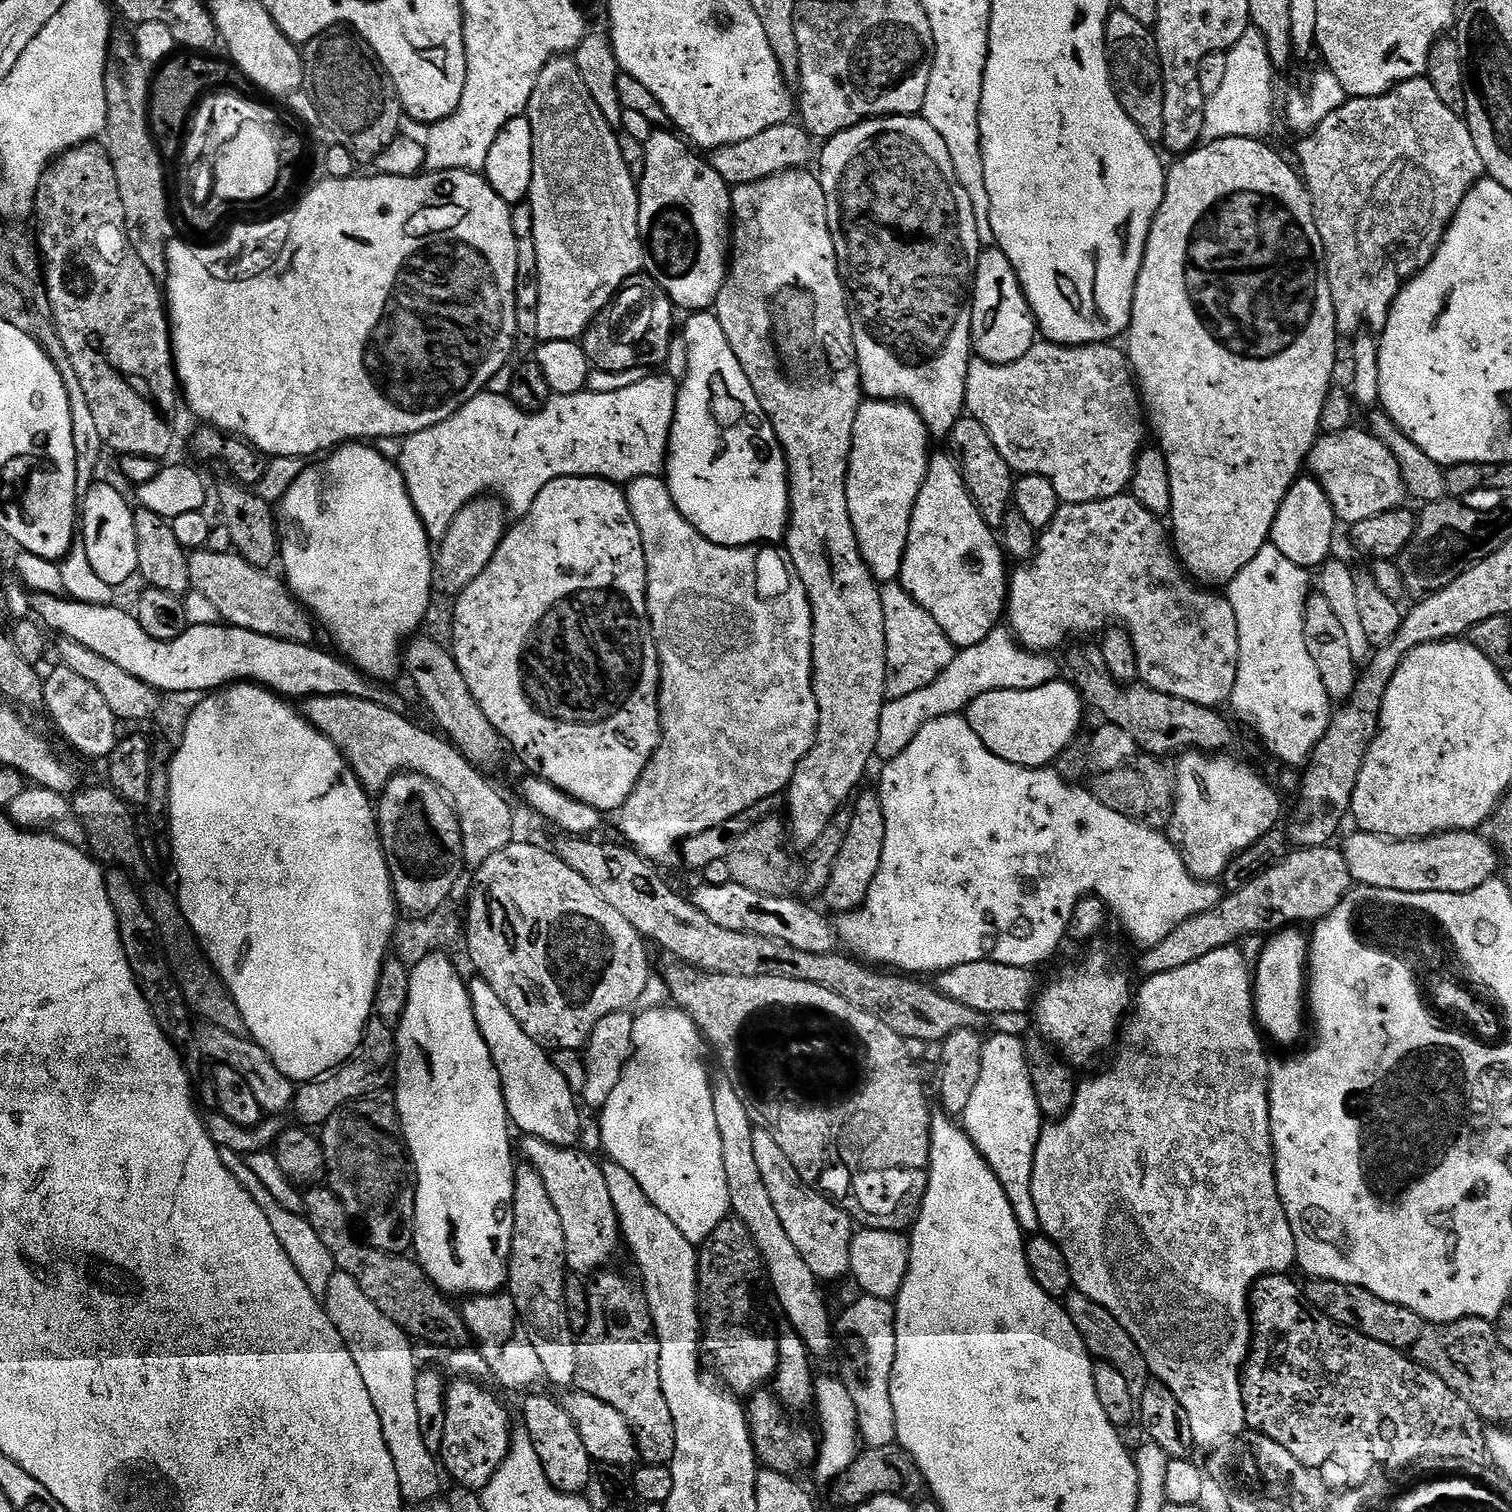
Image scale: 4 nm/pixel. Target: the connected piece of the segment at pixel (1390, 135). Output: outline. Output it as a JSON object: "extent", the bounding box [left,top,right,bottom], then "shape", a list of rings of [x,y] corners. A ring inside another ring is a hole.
{"extent":[1296,79,1485,334],"shape":[[[1426,79],[1407,80],[1396,85],[1389,92],[1382,96],[1357,96],[1344,101],[1344,105],[1330,118],[1326,118],[1317,128],[1303,137],[1304,140],[1296,148],[1296,156],[1300,159],[1298,171],[1308,188],[1308,196],[1312,200],[1312,213],[1318,226],[1318,234],[1322,234],[1322,246],[1324,247],[1324,265],[1328,271],[1328,281],[1330,282],[1330,294],[1336,307],[1336,331],[1352,332],[1356,334],[1361,331],[1360,323],[1365,320],[1369,324],[1373,333],[1383,332],[1388,321],[1388,311],[1392,309],[1392,304],[1398,298],[1401,288],[1423,272],[1434,258],[1437,246],[1442,242],[1444,232],[1452,224],[1452,219],[1456,217],[1458,206],[1466,198],[1468,191],[1474,187],[1477,180],[1485,175],[1484,163],[1478,155],[1478,146],[1474,146],[1474,138],[1468,129],[1467,119],[1461,113],[1450,110],[1442,98],[1438,98],[1434,86]]]}

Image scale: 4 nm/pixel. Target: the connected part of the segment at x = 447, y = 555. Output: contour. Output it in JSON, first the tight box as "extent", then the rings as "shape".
{"extent":[434,494,506,598],"shape":[[[485,494],[479,500],[471,500],[454,518],[446,534],[438,542],[438,551],[434,556],[434,584],[449,598],[455,598],[464,591],[494,558],[498,546],[504,540],[506,531],[506,508],[499,499]]]}

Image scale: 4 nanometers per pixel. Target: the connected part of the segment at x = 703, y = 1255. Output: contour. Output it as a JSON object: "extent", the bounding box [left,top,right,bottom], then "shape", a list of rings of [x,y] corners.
{"extent":[698,1218,780,1398],"shape":[[[729,1218],[716,1227],[714,1234],[710,1234],[710,1238],[706,1238],[702,1247],[698,1252],[698,1287],[700,1289],[700,1307],[703,1312],[702,1316],[702,1352],[705,1357],[712,1356],[712,1364],[716,1368],[720,1368],[719,1375],[722,1377],[723,1383],[726,1385],[729,1392],[737,1398],[751,1398],[756,1392],[761,1391],[765,1387],[764,1384],[773,1379],[776,1374],[776,1367],[780,1361],[780,1347],[778,1345],[777,1337],[774,1335],[767,1336],[764,1332],[759,1332],[754,1325],[748,1324],[752,1320],[752,1284],[756,1284],[765,1275],[766,1269],[764,1266],[764,1260],[760,1256],[758,1246],[754,1242],[754,1238],[750,1234],[750,1230],[746,1230],[746,1226],[741,1220],[735,1218]]]}

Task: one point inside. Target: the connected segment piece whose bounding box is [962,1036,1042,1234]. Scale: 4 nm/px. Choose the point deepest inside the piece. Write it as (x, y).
(1003, 1119)

